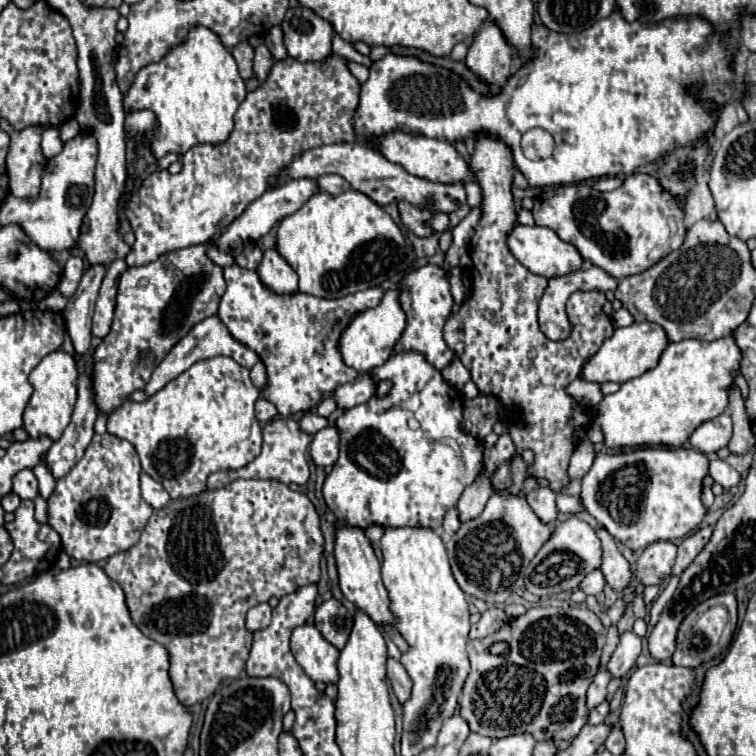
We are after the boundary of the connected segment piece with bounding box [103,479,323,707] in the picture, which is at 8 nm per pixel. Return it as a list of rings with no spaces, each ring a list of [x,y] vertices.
[[[239,479],[183,501],[169,501],[167,507],[153,511],[139,543],[111,555],[103,571],[125,591],[127,609],[141,633],[169,651],[169,677],[175,695],[181,705],[193,707],[211,697],[223,679],[235,679],[245,669],[253,639],[245,629],[247,611],[271,597],[283,597],[303,585],[317,583],[321,553],[319,515],[301,491],[291,491],[279,481]]]

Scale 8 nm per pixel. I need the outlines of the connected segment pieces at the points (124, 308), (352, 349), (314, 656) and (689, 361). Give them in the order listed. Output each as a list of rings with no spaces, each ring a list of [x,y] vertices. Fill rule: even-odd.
[[[209,239],[201,245],[167,253],[167,257],[159,257],[151,265],[129,267],[119,277],[111,331],[93,351],[91,385],[99,413],[111,415],[133,391],[143,389],[171,347],[203,317],[217,313],[219,297],[225,293],[225,279],[223,269],[207,257],[207,249],[213,243],[215,239]]]
[[[387,291],[383,301],[375,309],[367,309],[347,325],[347,329],[341,333],[339,339],[339,353],[347,367],[355,369],[357,373],[371,371],[375,367],[381,367],[391,355],[395,341],[401,337],[405,329],[405,313],[399,309],[399,291]]]
[[[301,625],[291,635],[291,651],[311,681],[337,683],[337,659],[339,649],[323,639],[315,625]]]
[[[723,337],[711,343],[699,339],[669,343],[661,353],[657,367],[621,383],[617,393],[605,395],[601,403],[593,407],[593,423],[601,427],[605,447],[685,445],[689,435],[701,423],[721,415],[729,405],[729,387],[733,383],[731,371],[739,369],[739,357],[741,351],[733,337]]]

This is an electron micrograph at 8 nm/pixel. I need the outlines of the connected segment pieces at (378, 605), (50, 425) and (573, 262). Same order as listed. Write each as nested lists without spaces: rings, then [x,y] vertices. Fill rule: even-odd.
[[[337,523],[335,533],[335,559],[337,559],[337,571],[339,571],[339,585],[343,595],[355,603],[363,613],[367,613],[377,625],[393,623],[391,611],[389,611],[389,597],[387,589],[381,581],[381,565],[375,557],[375,551],[365,537],[363,529],[345,527],[343,523]]]
[[[63,349],[49,353],[47,357],[43,357],[43,361],[31,371],[29,375],[29,383],[33,385],[33,395],[25,407],[25,431],[31,437],[41,437],[41,435],[49,435],[53,441],[57,441],[63,433],[63,429],[69,425],[71,415],[73,415],[73,407],[77,401],[77,377],[79,377],[79,369],[77,369],[77,361],[73,355],[65,353]]]
[[[517,223],[509,235],[507,235],[507,245],[509,245],[509,251],[513,253],[513,257],[525,265],[529,271],[537,273],[537,275],[543,275],[543,277],[559,277],[559,275],[567,275],[575,269],[581,269],[581,255],[579,251],[571,245],[571,243],[565,243],[557,237],[557,233],[549,227],[539,227],[539,225],[521,225]]]

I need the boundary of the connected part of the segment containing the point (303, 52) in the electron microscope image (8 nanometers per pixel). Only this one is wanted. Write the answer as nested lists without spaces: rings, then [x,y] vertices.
[[[289,9],[281,27],[285,35],[285,47],[297,61],[323,61],[331,55],[333,27],[311,9]]]

